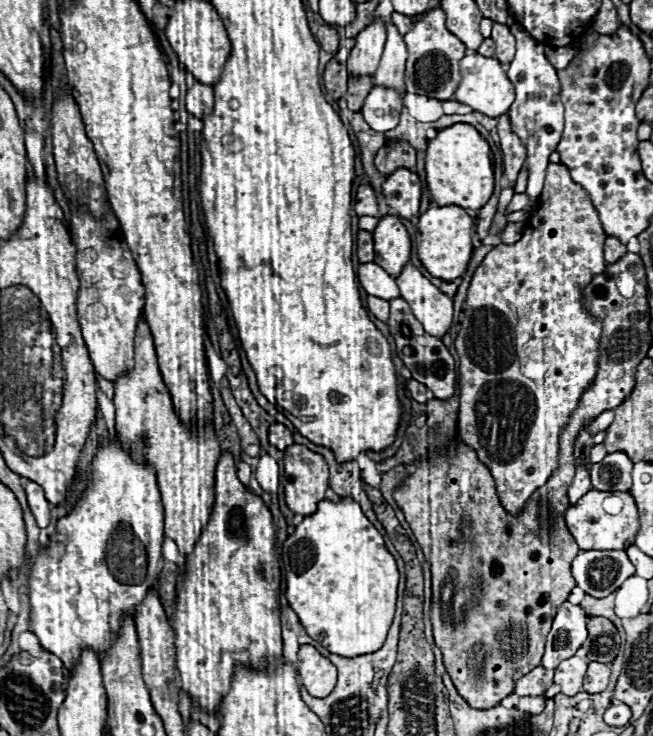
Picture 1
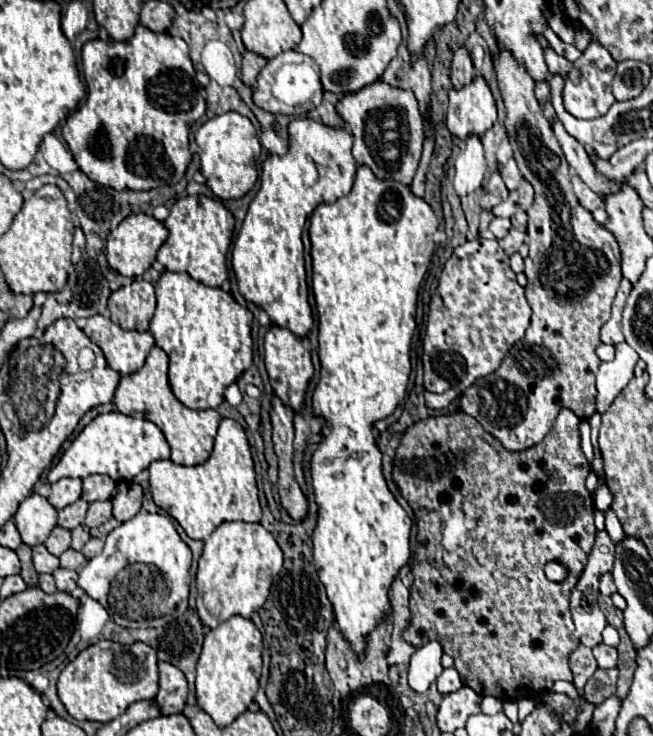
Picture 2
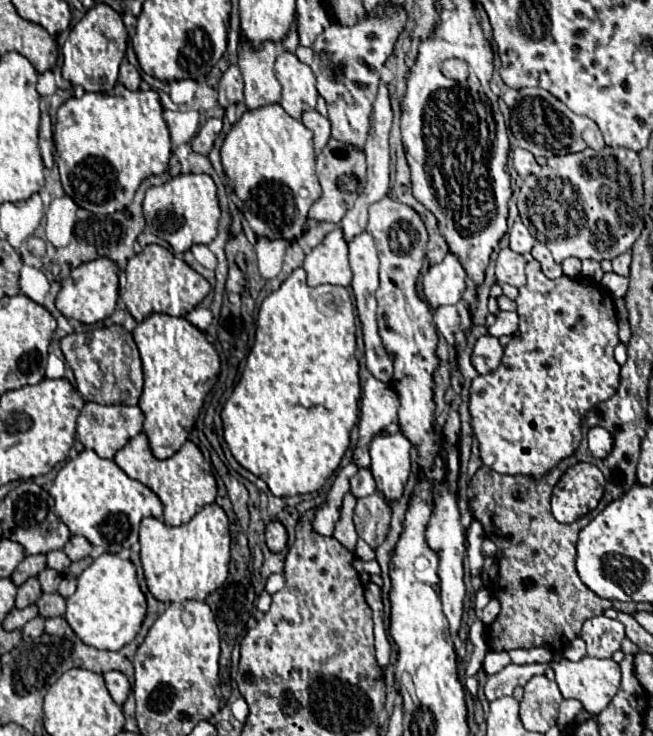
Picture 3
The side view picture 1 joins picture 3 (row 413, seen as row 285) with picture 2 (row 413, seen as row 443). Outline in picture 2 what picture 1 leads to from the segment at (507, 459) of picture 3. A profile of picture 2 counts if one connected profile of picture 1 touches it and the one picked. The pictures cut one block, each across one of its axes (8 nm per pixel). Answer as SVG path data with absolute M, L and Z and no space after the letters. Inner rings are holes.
M498 54L498 56L494 58L494 70L496 70L500 94L502 94L502 100L504 100L506 112L508 112L508 118L506 118L504 124L506 124L506 130L508 130L508 136L510 136L510 142L512 142L514 160L516 160L516 164L518 164L518 168L520 168L520 172L522 172L522 176L534 186L534 192L536 192L534 204L526 210L526 212L528 212L528 248L530 248L530 258L532 258L532 262L534 262L534 272L536 272L534 278L530 278L530 282L528 282L528 286L526 286L526 298L528 298L528 304L530 304L530 308L532 308L532 322L530 322L530 328L526 330L526 336L524 336L518 344L514 344L514 346L510 348L510 354L504 358L502 366L500 366L496 372L488 374L488 376L484 378L484 382L480 382L480 378L478 378L470 388L464 390L464 394L460 396L460 410L462 410L464 414L476 418L476 420L480 422L480 426L482 426L488 434L492 434L494 438L498 438L506 450L518 452L518 450L526 450L526 448L538 444L538 442L550 432L550 428L552 428L552 424L554 424L554 420L556 420L556 416L558 416L558 412L560 412L562 408L570 408L580 420L588 420L588 418L594 414L594 410L596 410L596 394L598 394L594 374L596 374L598 364L600 364L600 358L596 356L596 348L602 344L598 332L600 332L602 324L608 322L608 318L610 318L610 304L612 304L612 300L614 300L614 296L616 296L616 290L618 290L618 286L620 286L620 280L622 280L622 272L620 272L620 262L622 262L622 258L620 258L620 246L618 246L614 234L612 234L606 226L598 224L598 222L594 220L592 212L586 210L586 208L578 202L578 198L576 198L576 194L574 194L574 190L572 190L572 182L570 182L570 166L568 166L568 162L566 162L566 158L564 158L564 154L562 154L562 148L558 146L558 140L556 140L556 136L554 136L552 126L550 126L548 120L544 118L542 108L540 108L540 104L538 104L538 100L536 100L536 96L534 96L534 80L530 78L530 74L526 74L526 70L522 70L522 66L518 66L518 62L514 62L514 58L510 58L510 54Z

